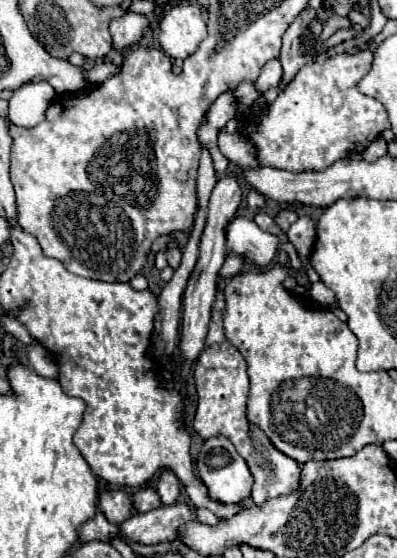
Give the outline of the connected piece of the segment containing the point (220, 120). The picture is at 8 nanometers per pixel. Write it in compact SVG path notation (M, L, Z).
M223 93L205 113L199 131L197 131L197 139L199 145L207 151L211 151L213 163L215 163L215 171L217 173L225 173L227 171L227 159L221 155L219 147L217 147L217 133L221 133L221 129L225 127L225 123L229 119L235 117L235 107L237 107L237 99L233 97L233 93Z

